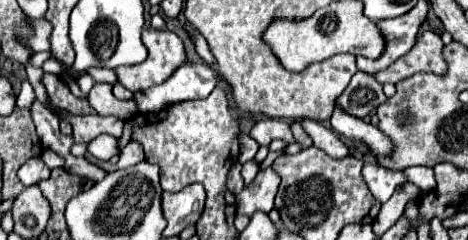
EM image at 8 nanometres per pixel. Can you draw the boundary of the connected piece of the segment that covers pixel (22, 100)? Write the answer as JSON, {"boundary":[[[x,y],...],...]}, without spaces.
{"boundary":[[[25,80],[25,82],[23,82],[23,88],[21,88],[19,96],[17,96],[17,106],[19,106],[19,108],[27,108],[27,110],[31,110],[31,104],[33,104],[35,100],[37,100],[37,96],[35,96],[31,84]]]}

